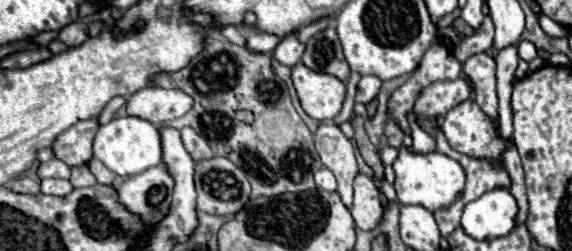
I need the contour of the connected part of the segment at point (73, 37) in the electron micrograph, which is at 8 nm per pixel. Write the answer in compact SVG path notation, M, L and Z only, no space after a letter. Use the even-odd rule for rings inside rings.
M72 22L58 32L58 40L66 46L80 46L88 38L88 26L84 22Z

